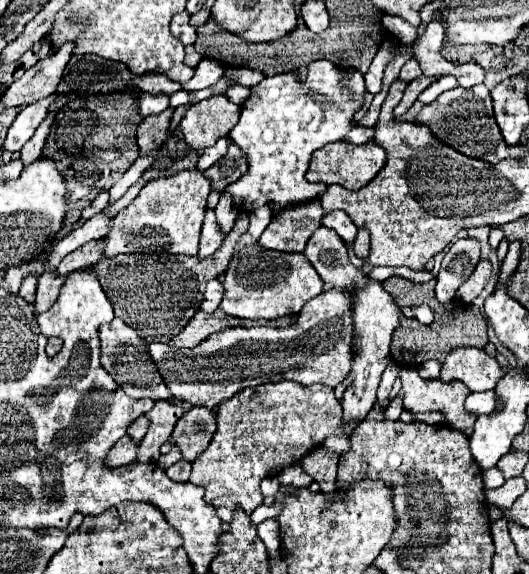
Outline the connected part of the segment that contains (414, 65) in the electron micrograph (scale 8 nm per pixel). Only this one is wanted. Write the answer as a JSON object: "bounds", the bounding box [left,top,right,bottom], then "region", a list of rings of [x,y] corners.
{"bounds":[400,58,422,82],"region":[[[410,58],[404,66],[402,66],[402,72],[400,72],[400,78],[404,78],[404,82],[412,82],[414,78],[418,78],[422,74],[416,58]]]}

